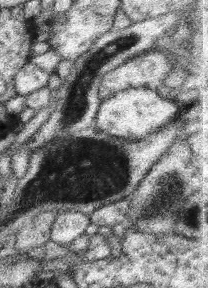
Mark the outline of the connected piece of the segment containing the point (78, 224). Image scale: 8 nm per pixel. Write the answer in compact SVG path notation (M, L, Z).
M72 210L59 211L53 226L51 226L51 242L69 246L86 231L89 224L88 214Z

